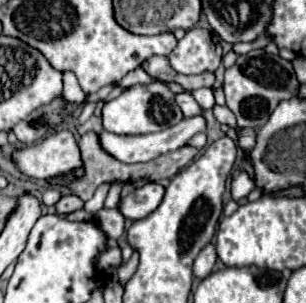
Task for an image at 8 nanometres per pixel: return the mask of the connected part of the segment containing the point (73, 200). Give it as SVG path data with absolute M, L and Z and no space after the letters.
M63 195L61 201L55 205L55 209L57 209L59 215L69 215L69 213L75 213L75 211L83 209L83 205L85 203L79 197L75 197L75 195Z

